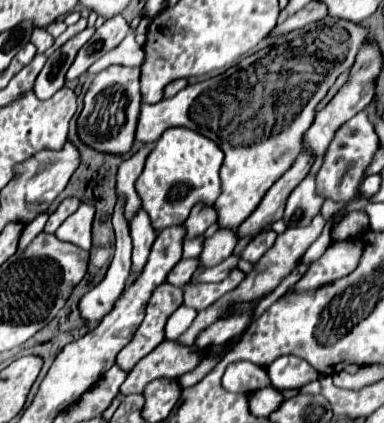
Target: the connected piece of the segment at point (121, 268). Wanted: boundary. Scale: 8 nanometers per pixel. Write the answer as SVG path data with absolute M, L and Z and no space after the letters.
M118 196L118 204L112 214L112 224L116 232L116 254L104 276L104 280L92 288L80 300L80 316L86 324L96 324L104 318L106 312L114 308L114 302L122 296L126 288L126 280L130 276L130 254L132 254L132 238L128 232L128 224L124 220L124 200Z

